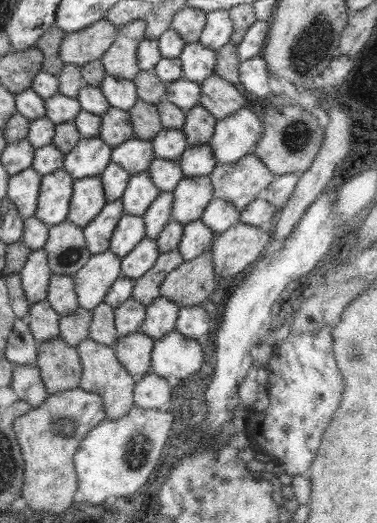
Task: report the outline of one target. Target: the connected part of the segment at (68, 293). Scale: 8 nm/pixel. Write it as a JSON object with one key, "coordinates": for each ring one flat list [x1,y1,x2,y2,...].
{"coordinates":[[52,275,45,298,61,316,72,314,79,307,72,275]]}

